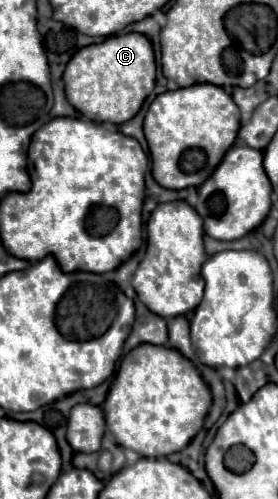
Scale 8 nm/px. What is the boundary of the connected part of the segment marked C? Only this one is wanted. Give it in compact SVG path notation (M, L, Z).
M137 32L111 36L99 44L81 48L65 68L63 82L67 100L93 122L123 124L131 120L143 100L153 92L155 86L155 54L151 42Z

